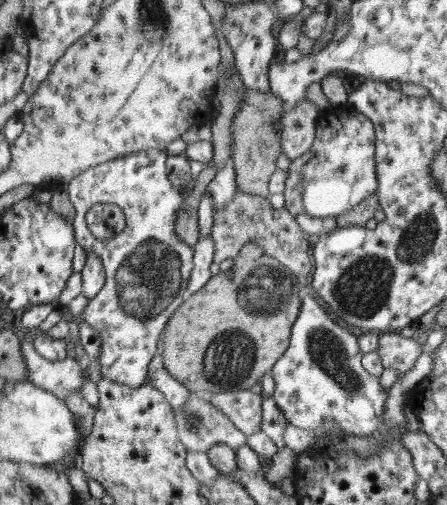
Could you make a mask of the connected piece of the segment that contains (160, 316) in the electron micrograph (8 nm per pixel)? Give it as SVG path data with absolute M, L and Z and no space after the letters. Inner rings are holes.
M157 148L133 152L90 167L65 185L70 202L76 209L73 224L77 244L86 253L92 251L98 255L106 273L104 286L83 310L83 322L89 324L101 339L98 361L103 377L113 383L127 385L129 389L141 389L148 383L149 364L157 352L157 345L161 343L164 328L175 310L191 295L188 285L194 268L194 248L187 245L175 231L178 211L184 205L185 195L168 178L168 156L165 150ZM97 204L115 204L123 209L126 226L113 239L97 239L86 224L87 210Z

